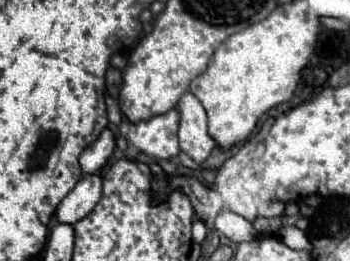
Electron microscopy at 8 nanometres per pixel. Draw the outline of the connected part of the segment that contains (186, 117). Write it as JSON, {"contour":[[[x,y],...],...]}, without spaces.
{"contour":[[[185,92],[177,104],[179,110],[179,146],[181,150],[195,162],[207,160],[211,150],[215,148],[215,140],[207,132],[207,114],[201,102]]]}

